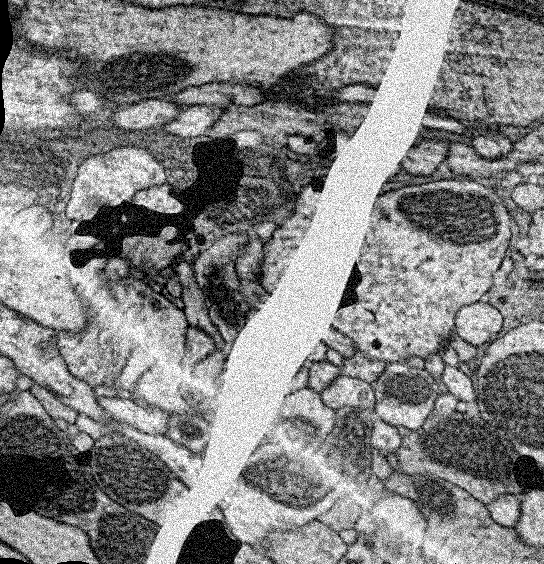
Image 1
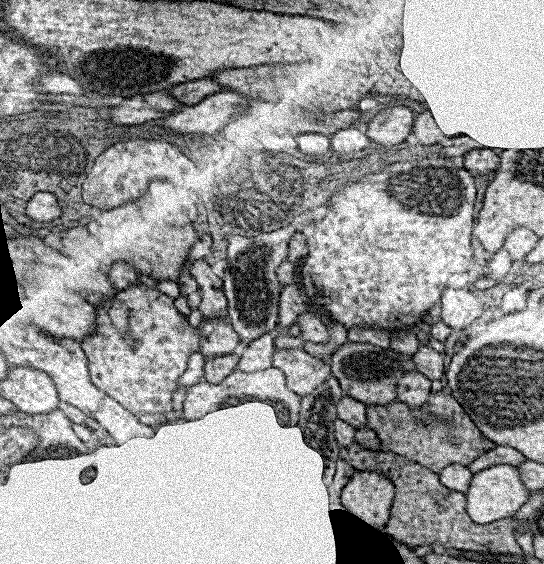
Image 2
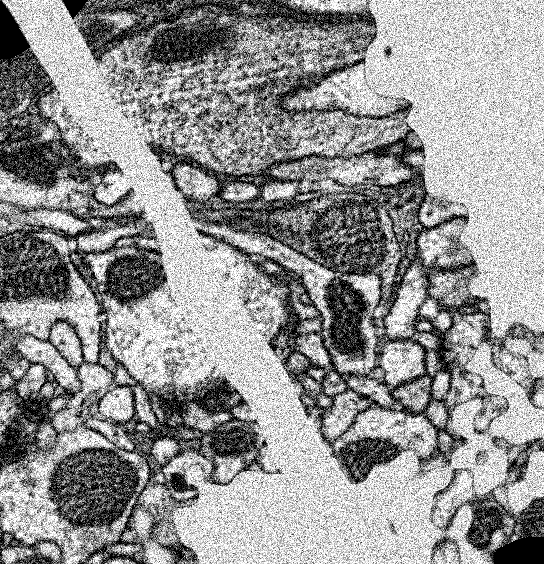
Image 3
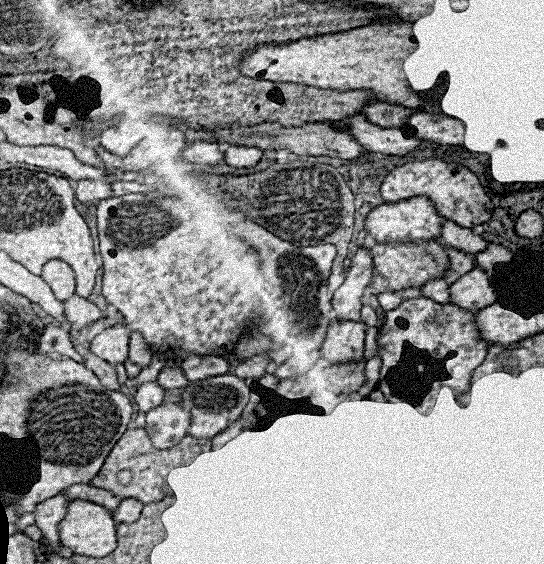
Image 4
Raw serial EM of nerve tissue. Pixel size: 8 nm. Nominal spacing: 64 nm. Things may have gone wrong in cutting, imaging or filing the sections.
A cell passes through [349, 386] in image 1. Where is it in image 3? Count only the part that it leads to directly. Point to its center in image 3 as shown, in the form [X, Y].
[335, 422]

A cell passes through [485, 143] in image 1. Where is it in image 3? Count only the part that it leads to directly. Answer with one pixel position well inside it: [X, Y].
[118, 184]

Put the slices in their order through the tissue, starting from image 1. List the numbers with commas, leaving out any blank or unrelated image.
1, 2, 4, 3

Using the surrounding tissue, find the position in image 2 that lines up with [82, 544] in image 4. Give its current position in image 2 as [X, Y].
[497, 509]

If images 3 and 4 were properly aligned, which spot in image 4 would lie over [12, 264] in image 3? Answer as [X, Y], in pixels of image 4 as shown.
[11, 199]

